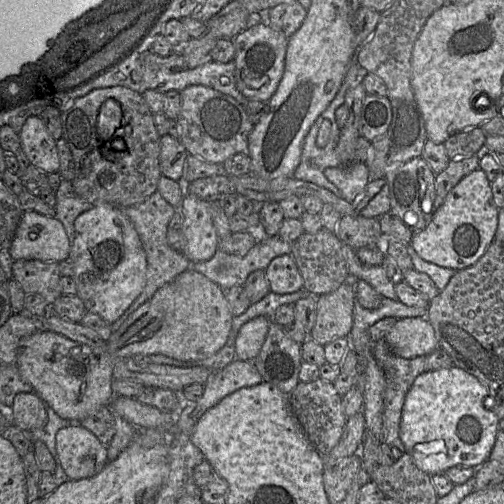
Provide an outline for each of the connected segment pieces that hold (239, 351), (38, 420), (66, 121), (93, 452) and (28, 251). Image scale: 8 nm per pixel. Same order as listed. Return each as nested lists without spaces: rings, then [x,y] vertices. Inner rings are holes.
[[[258,316],[243,324],[235,342],[235,357],[238,360],[254,361],[267,336],[272,319]]]
[[[34,392],[18,393],[11,407],[13,424],[22,431],[42,428],[47,421],[46,406]]]
[[[123,86],[95,89],[76,98],[72,106],[61,112],[62,138],[66,141],[75,163],[75,175],[71,180],[74,192],[91,203],[108,203],[120,208],[127,208],[145,201],[157,190],[160,176],[160,135],[158,134],[153,113],[143,96]],[[108,98],[113,98],[121,105],[123,118],[121,125],[112,137],[102,140],[97,134],[97,118],[101,105]]]
[[[79,424],[58,430],[55,443],[57,463],[70,480],[93,477],[107,463],[107,446]]]
[[[23,211],[8,249],[15,260],[57,262],[69,258],[70,242],[62,223],[55,217]]]

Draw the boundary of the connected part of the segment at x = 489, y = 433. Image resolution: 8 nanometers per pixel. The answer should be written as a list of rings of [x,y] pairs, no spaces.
[[[452,366],[419,374],[408,390],[399,427],[399,438],[414,464],[421,471],[433,476],[443,474],[448,468],[463,465],[479,468],[489,460],[494,446],[499,419],[496,414],[485,407],[487,389],[473,375]]]

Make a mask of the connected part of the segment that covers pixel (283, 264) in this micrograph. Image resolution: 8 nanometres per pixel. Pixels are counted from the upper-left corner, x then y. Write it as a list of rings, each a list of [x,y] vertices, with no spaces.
[[[292,254],[275,257],[265,270],[271,292],[294,293],[303,288],[303,278]]]

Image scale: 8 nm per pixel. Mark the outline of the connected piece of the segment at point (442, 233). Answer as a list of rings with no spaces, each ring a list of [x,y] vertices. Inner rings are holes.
[[[477,168],[464,176],[446,195],[428,226],[415,233],[411,245],[425,261],[456,271],[474,265],[494,241],[499,209],[493,201],[490,181]]]

